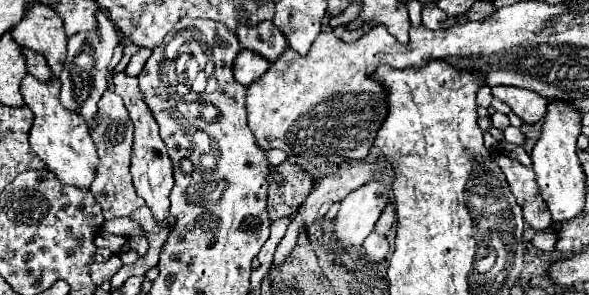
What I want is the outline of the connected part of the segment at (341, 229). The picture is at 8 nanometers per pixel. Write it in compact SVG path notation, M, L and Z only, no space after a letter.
M369 181L349 193L341 201L341 209L335 219L335 235L341 249L349 251L353 247L361 247L387 203L387 187L381 181Z

